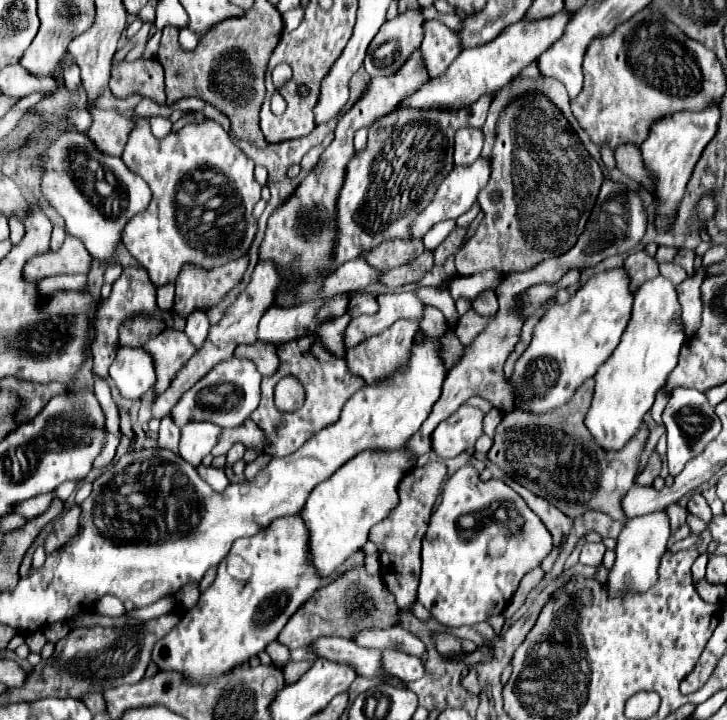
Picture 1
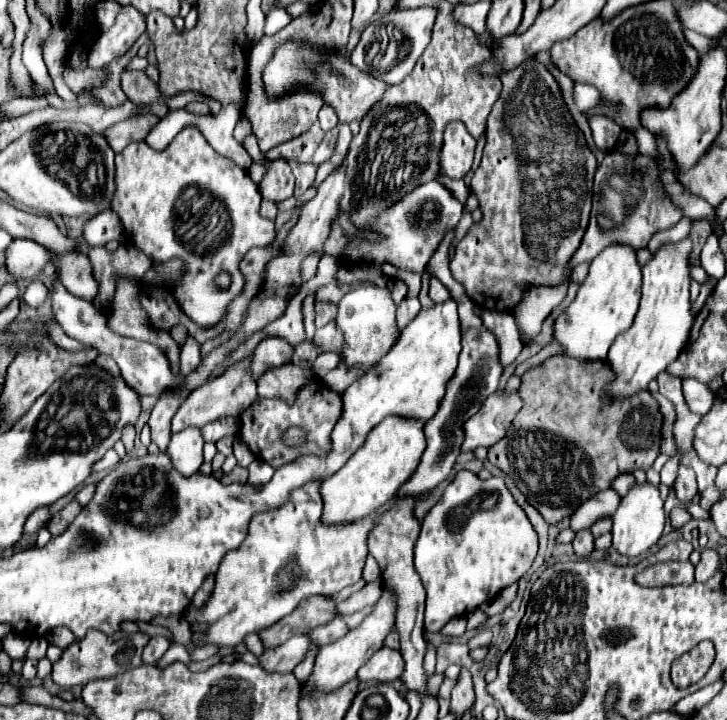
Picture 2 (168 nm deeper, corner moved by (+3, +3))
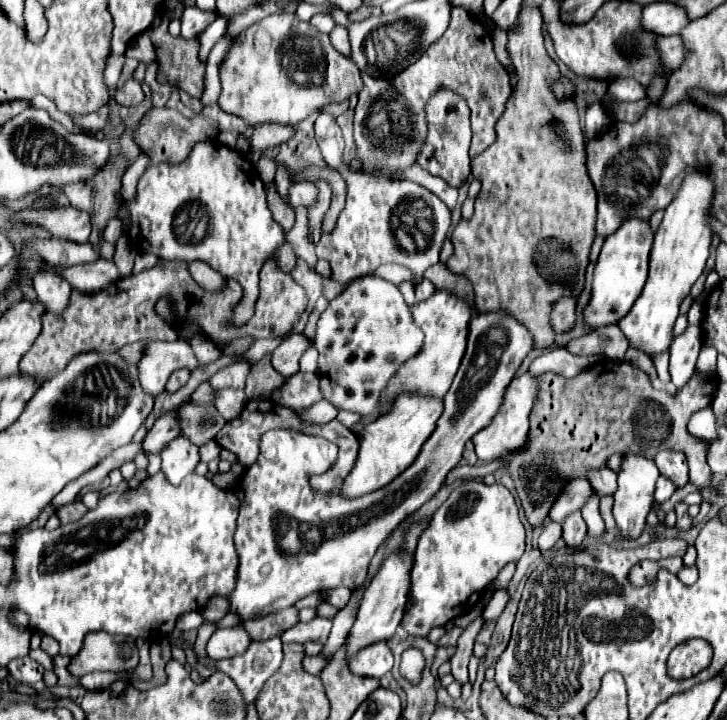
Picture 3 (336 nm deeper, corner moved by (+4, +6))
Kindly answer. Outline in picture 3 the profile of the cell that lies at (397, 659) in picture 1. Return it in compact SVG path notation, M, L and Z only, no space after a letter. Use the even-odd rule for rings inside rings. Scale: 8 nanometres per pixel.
M385 642L371 644L371 648L363 648L363 652L351 656L349 668L357 676L383 678L393 668L393 654Z

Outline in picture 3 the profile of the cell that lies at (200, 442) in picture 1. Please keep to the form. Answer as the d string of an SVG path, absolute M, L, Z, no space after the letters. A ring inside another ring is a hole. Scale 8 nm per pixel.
M183 436L171 440L161 452L161 472L175 486L179 486L181 480L195 470L197 462L199 462L199 448Z

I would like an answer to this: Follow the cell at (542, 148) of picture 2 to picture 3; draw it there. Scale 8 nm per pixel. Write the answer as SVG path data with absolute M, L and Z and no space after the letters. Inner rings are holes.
M529 6L529 8L523 8L523 12L521 12L521 28L519 28L519 30L517 30L517 32L511 32L511 34L509 34L509 44L507 44L507 50L509 50L509 56L511 56L511 60L513 60L513 66L515 66L515 70L517 70L517 76L519 76L519 84L517 84L517 88L515 88L515 92L513 92L513 94L511 94L511 98L509 98L509 102L507 102L507 110L505 110L505 112L503 112L503 116L501 116L501 118L499 118L499 122L497 122L497 126L495 126L495 130L497 130L497 142L495 142L495 144L491 144L491 146L489 146L489 148L487 148L487 150L483 150L483 152L481 152L481 154L477 154L477 156L475 156L475 158L473 158L473 160L471 160L471 172L473 172L473 176L475 176L475 178L479 178L479 180L481 180L481 192L479 192L479 196L477 196L477 200L475 200L475 214L473 214L473 218L471 218L471 220L461 220L461 222L459 222L459 224L457 224L457 228L455 228L455 230L453 230L453 234L451 234L451 242L453 242L453 248L455 248L455 250L453 250L453 256L451 256L451 258L449 258L449 260L447 260L447 262L445 262L445 266L447 266L447 270L451 270L451 272L453 272L453 274L463 274L463 276L465 276L465 278L469 278L469 280L471 280L471 284L473 284L473 290L475 290L475 306L477 306L477 310L479 310L479 312L491 312L491 310L499 310L499 308L507 308L507 310L509 310L509 312L511 312L511 314L513 314L513 316L515 316L515 318L517 318L517 320L519 320L519 322L523 322L523 324L525 324L525 326L527 326L527 330L529 330L529 332L531 332L531 334L533 334L533 338L535 338L535 348L539 348L539 350L545 350L545 348L549 348L549 346L553 346L553 342L555 342L555 332L553 332L553 328L551 328L551 304L555 304L555 300L559 300L559 298L563 298L563 296L573 296L573 298L575 298L575 300L577 300L577 296L579 296L579 294L581 294L581 290L583 290L583 284L585 284L585 270L587 270L587 264L589 264L589 250L591 250L591 244L593 244L593 240L595 240L595 216L597 216L597 192L595 192L595 188L593 188L593 182L591 182L591 180L589 180L589 174L587 174L587 168L585 168L585 160L587 160L587 156L585 156L585 146L583 146L583 144L585 144L585 142L583 142L583 134L581 134L581 124L579 124L579 114L577 114L577 108L575 108L575 104L573 104L573 102L559 102L559 100L555 100L555 96L553 96L553 92L551 92L551 88L549 88L549 84L551 84L551 82L555 82L555 80L559 80L559 76L561 76L561 72L559 72L559 68L557 68L557 64L555 64L555 62L553 62L553 60L551 60L551 58L549 58L549 56L547 56L547 50L545 50L545 44L543 44L543 34L541 34L541 26L543 26L543 18L541 18L541 10L539 10L539 8L531 8L531 6ZM537 154L539 154L539 156L537 156ZM565 248L567 248L567 252L569 252L569 258L565 258L565 262L563 262L563 252L565 252ZM547 262L563 262L563 264L561 264L561 268L559 268L559 266L557 266L557 268L555 268L555 270L557 270L557 272L561 272L561 278L563 278L563 282L561 282L561 280L555 280L555 278L557 278L557 276L553 276L553 274L551 274L551 272L547 272L547 266L543 266L543 264L547 264ZM571 284L573 284L573 288L569 288L569 286L571 286Z

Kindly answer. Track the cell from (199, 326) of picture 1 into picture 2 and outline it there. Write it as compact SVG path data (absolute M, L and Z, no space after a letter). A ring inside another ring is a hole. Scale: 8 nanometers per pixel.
M188 335L186 343L182 345L182 353L180 353L180 369L182 369L182 375L190 373L192 369L196 369L200 363L200 343Z

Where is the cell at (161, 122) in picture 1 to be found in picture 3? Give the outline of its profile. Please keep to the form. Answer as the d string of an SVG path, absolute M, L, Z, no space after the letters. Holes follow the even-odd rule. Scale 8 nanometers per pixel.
M141 152L139 158L135 160L135 164L125 172L125 176L123 176L123 200L127 200L127 202L135 200L135 184L141 178L141 174L145 172L147 164L149 164L149 158L145 152Z

